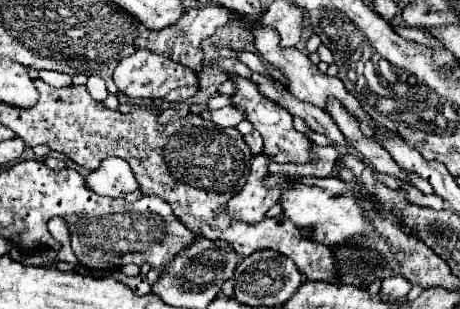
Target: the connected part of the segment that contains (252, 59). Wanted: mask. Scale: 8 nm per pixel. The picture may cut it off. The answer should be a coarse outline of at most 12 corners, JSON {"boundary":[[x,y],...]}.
{"boundary":[[236,51],[236,59],[252,71],[272,77],[256,53]]}

